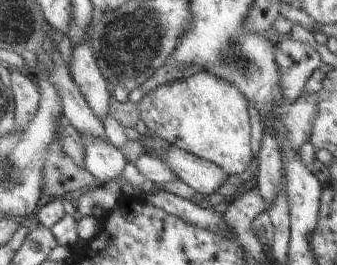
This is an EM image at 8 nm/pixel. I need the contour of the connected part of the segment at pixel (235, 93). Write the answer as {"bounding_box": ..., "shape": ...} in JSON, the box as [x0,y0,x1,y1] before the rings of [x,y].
{"bounding_box":[138,71,253,175],"shape":[[[198,71],[189,77],[167,81],[156,86],[138,103],[141,125],[147,133],[158,135],[173,147],[213,163],[218,169],[222,169],[224,175],[241,174],[250,165],[253,156],[250,149],[247,103],[242,93],[232,83],[212,77],[206,71]]]}

